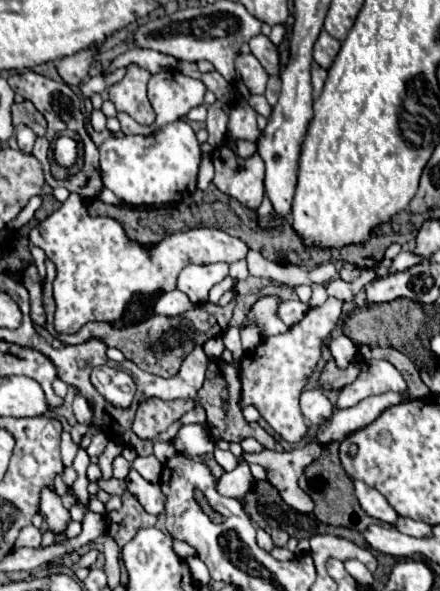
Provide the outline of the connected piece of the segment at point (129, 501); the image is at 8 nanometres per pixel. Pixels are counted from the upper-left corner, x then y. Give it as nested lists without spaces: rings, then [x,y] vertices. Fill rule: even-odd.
[[[125,490],[121,500],[123,500],[121,510],[107,514],[107,518],[109,518],[109,534],[115,538],[115,542],[119,546],[129,542],[135,536],[137,530],[153,527],[153,524],[157,522],[157,516],[147,514],[145,508],[141,506],[141,502],[129,490]]]

